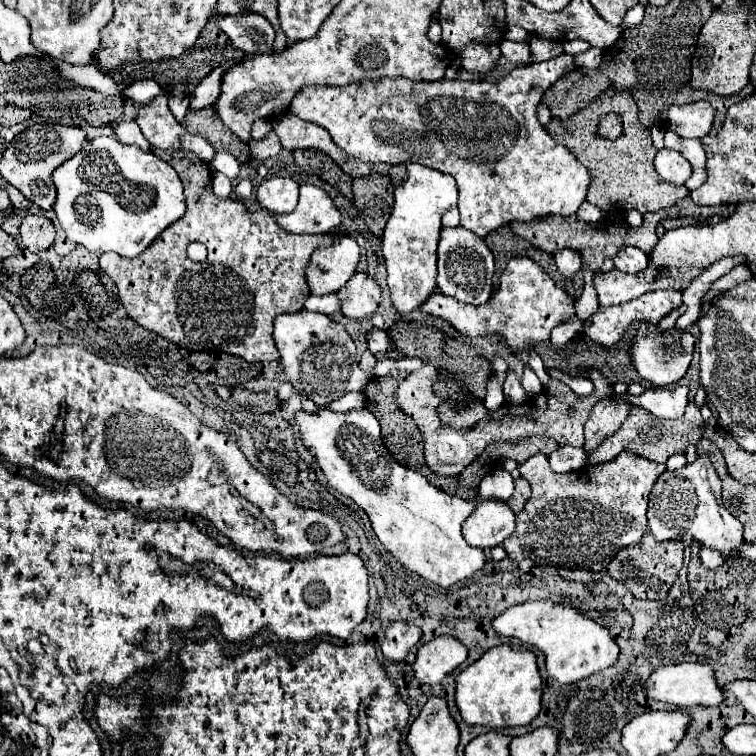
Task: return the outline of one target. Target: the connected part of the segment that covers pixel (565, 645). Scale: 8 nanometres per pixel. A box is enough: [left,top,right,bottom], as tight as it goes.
[493,600,619,684]

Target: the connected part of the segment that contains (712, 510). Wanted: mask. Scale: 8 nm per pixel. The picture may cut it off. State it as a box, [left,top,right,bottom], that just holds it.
[647,454,743,554]

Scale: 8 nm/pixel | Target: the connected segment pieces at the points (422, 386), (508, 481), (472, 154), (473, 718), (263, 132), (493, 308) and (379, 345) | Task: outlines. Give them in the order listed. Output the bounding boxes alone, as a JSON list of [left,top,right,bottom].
[[395,364,613,476],[479,470,513,500],[289,54,589,238],[457,644,543,728],[251,120,271,140],[421,256,575,362],[367,330,391,354]]

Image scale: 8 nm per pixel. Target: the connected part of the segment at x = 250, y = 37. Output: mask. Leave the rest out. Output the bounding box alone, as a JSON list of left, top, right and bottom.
[217,12,275,54]

